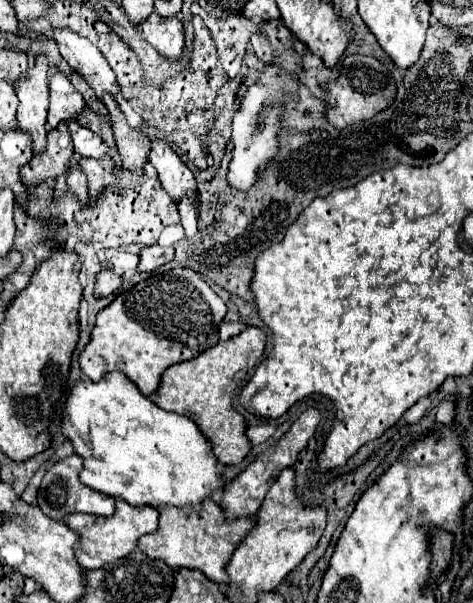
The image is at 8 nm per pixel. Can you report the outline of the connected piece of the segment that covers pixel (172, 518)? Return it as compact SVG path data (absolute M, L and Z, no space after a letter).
M211 498L201 502L201 508L195 510L191 506L177 508L177 506L163 506L159 508L159 528L153 534L145 534L137 540L137 548L145 552L149 558L163 560L167 566L173 568L197 568L215 584L227 584L225 564L229 562L231 552L235 546L247 536L253 528L253 518L237 518L237 520L223 520L223 510Z

